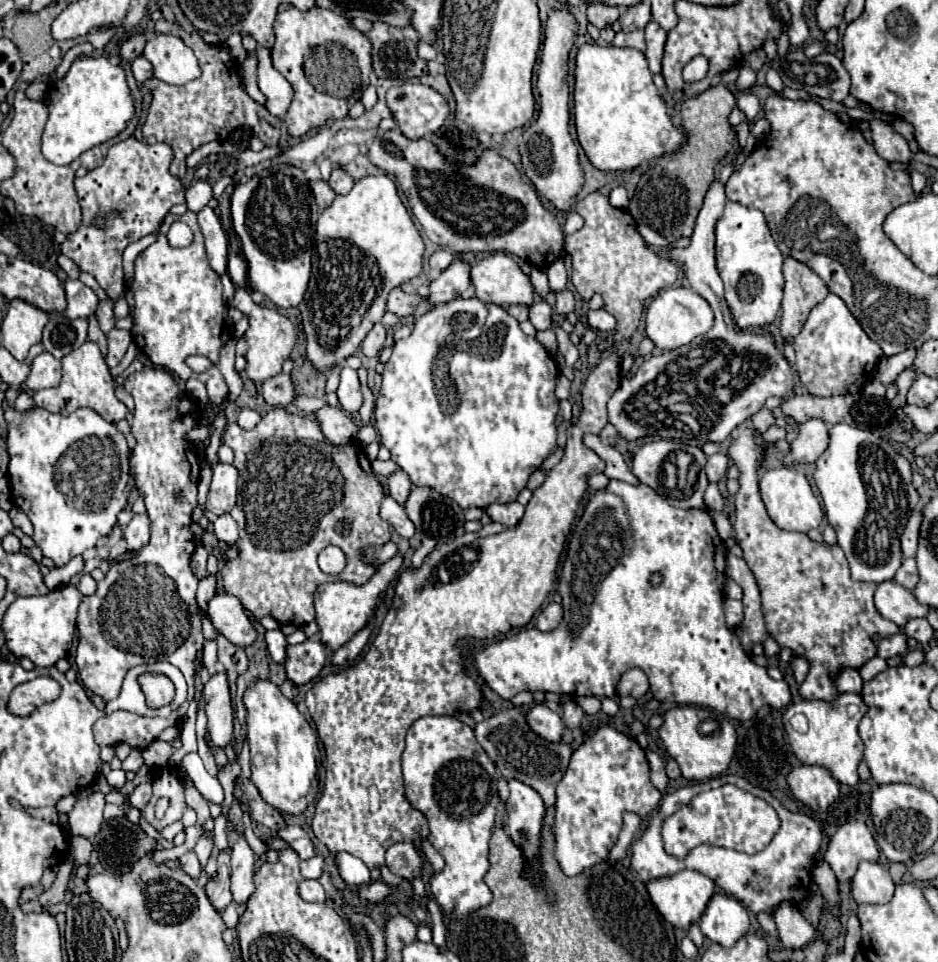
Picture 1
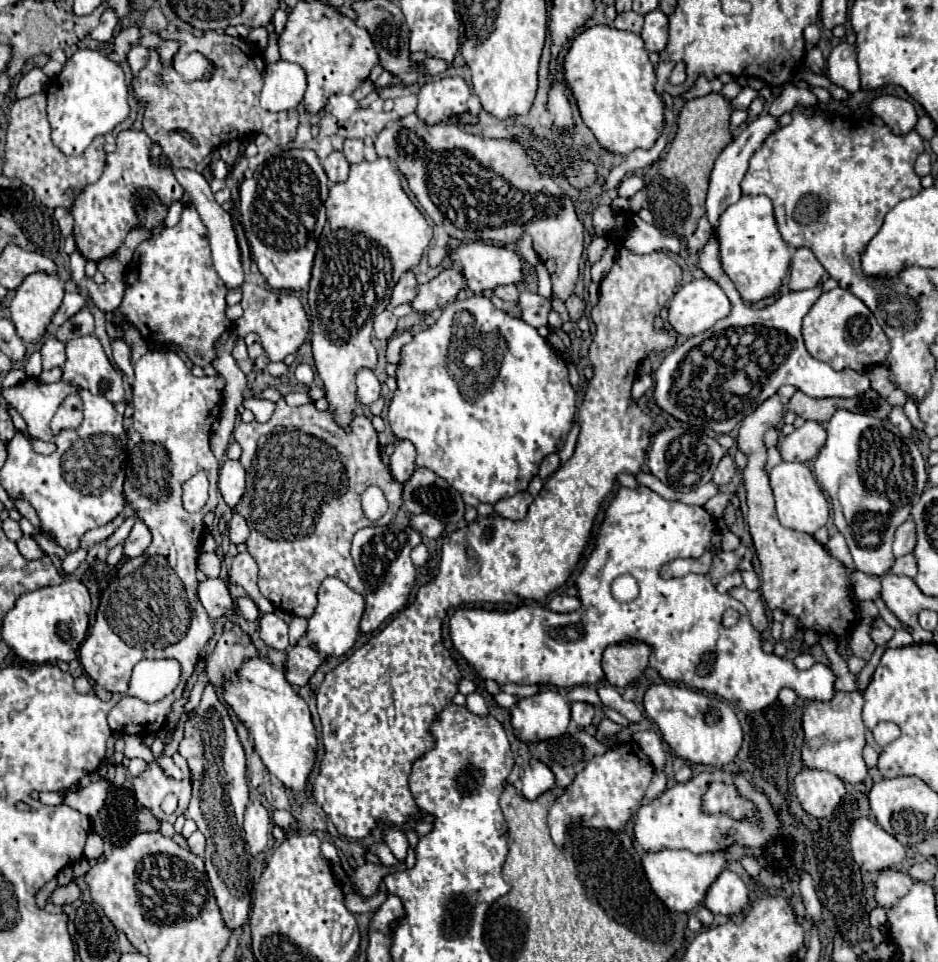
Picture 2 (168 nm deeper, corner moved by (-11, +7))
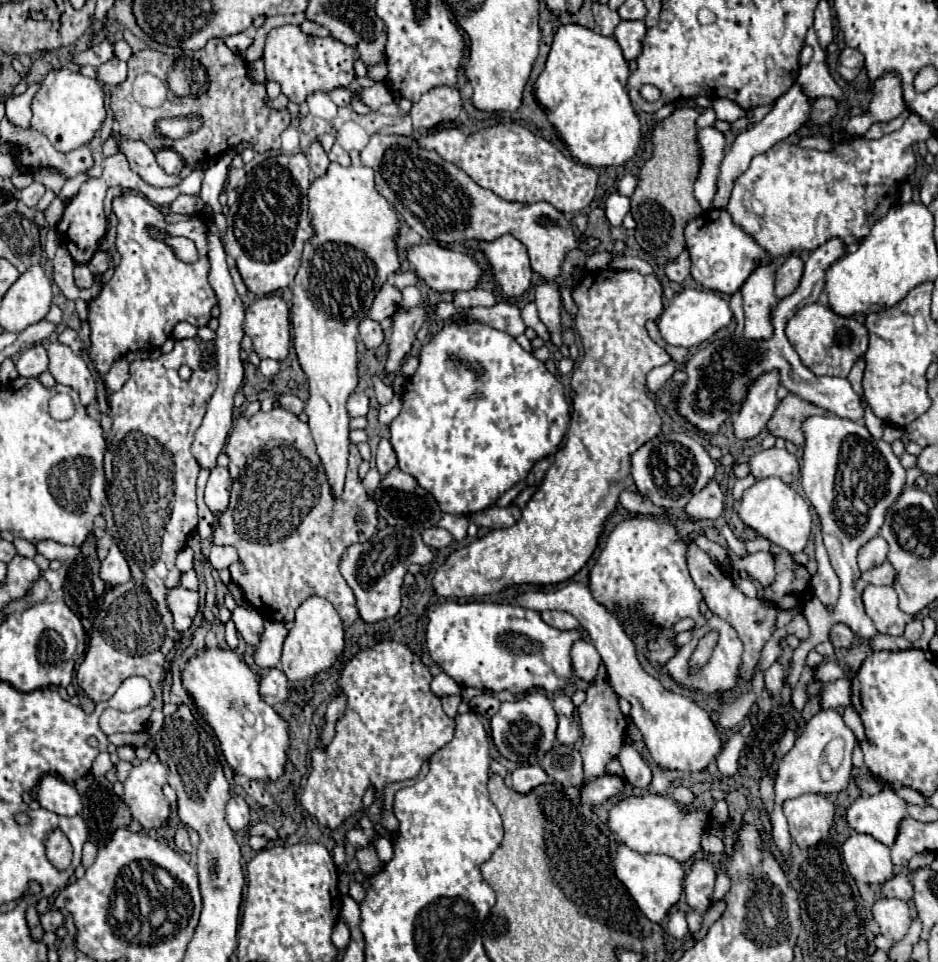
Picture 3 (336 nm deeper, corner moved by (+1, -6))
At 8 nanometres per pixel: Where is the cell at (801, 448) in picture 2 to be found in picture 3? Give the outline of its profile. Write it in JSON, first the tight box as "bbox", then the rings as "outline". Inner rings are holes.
{"bbox":[748,447,800,485],"outline":[[[772,447],[768,451],[758,451],[748,461],[750,475],[758,481],[766,477],[780,477],[784,483],[792,485],[800,477],[800,465],[796,455],[790,455],[786,449]]]}

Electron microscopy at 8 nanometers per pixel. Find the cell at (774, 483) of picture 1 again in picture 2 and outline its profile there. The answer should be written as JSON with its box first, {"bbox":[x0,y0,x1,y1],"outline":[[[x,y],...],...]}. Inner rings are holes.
{"bbox":[768,462,828,534],"outline":[[[780,462],[776,468],[772,468],[768,472],[768,476],[770,476],[770,486],[772,486],[774,498],[776,498],[778,518],[786,528],[814,534],[818,528],[822,528],[828,522],[828,502],[822,494],[818,480],[814,478],[814,474],[810,472],[810,468],[806,464]]]}

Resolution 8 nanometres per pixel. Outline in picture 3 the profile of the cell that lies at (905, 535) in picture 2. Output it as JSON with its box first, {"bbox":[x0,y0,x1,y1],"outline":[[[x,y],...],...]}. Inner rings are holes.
{"bbox":[858,535,888,571],"outline":[[[876,535],[866,545],[860,547],[860,551],[858,551],[858,567],[860,567],[860,571],[868,571],[874,565],[884,563],[886,557],[888,557],[888,543],[884,543],[884,539],[880,535]]]}

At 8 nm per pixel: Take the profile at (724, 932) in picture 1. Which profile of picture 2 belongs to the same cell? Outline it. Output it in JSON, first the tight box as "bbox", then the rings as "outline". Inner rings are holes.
{"bbox":[704,868,750,916],"outline":[[[726,868],[720,874],[720,878],[712,884],[712,888],[708,890],[704,904],[712,914],[738,916],[750,904],[748,886],[742,882],[742,878],[738,874],[734,874],[732,870]]]}

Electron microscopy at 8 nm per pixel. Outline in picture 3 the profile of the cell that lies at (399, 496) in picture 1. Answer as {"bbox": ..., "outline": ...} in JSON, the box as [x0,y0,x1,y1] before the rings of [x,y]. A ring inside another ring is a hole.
{"bbox":[376,437,396,475],"outline":[[[386,437],[380,439],[380,445],[378,445],[378,453],[376,453],[376,461],[378,461],[378,471],[380,475],[386,475],[392,467],[396,467],[396,453],[390,445],[390,441]]]}

